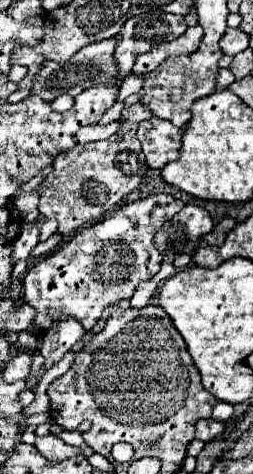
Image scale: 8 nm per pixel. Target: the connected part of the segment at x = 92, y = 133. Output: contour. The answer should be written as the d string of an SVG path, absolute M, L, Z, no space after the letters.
M114 121L110 125L88 125L88 127L82 127L78 131L78 141L80 143L90 143L90 141L102 141L102 139L108 139L110 135L114 135L118 131L122 121Z

